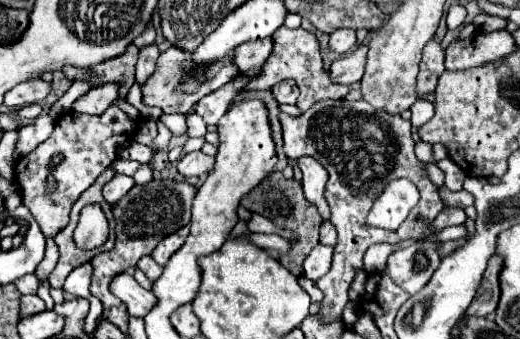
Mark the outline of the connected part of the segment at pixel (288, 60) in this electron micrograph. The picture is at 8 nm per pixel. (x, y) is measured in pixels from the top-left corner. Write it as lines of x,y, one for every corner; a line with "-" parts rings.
283,26
273,34
273,40
275,40
275,50
269,56
269,60
263,64
263,74
257,80
249,82
249,86
241,94
271,90
281,80
295,80
299,90
301,90
301,96
299,96
299,102
297,102
297,106
301,110
309,110
319,100
345,98
349,94
349,90
351,90
349,86
337,86
329,80
329,72
325,70
323,58
321,58
321,46
319,46
319,40
315,38
313,32
307,32
303,28
289,30
289,28

